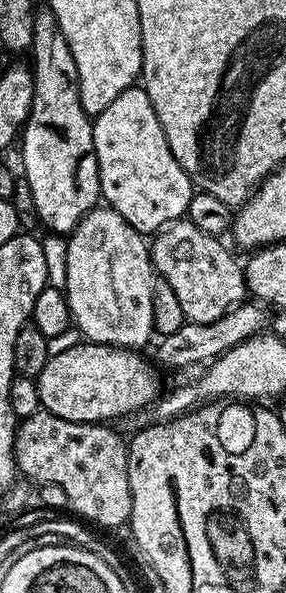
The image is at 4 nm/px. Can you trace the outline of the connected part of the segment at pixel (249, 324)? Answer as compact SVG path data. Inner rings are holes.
M257 300L243 301L242 305L235 306L220 320L212 320L208 324L199 322L185 322L176 332L161 335L162 343L158 346L158 358L156 362L159 367L167 366L170 370L182 370L185 366L194 366L197 362L209 363L218 358L225 350L232 349L237 342L243 338L249 338L251 334L257 334L263 329L266 322L267 307Z

